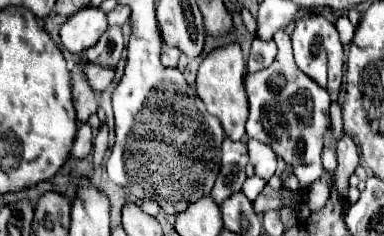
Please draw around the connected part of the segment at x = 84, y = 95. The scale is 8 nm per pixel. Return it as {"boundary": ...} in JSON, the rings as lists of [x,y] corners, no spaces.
{"boundary":[[[75,64],[71,74],[73,74],[73,98],[75,98],[77,118],[79,122],[87,122],[87,118],[97,112],[99,102],[95,90],[89,86],[87,78],[83,76],[83,64]]]}

